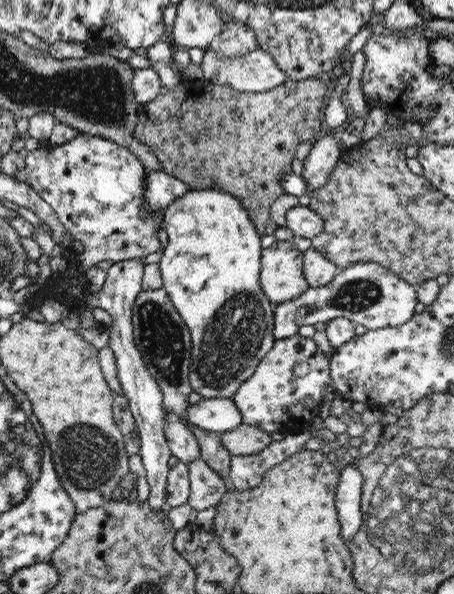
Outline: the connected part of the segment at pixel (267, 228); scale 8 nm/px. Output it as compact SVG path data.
M332 75L311 77L304 80L286 79L283 83L262 92L238 92L229 86L217 85L206 80L199 92L199 85L191 85L185 93L185 83L175 89L163 87L159 95L139 105L136 113L134 139L147 147L157 157L161 171L183 182L191 189L221 189L243 207L257 235L271 235L277 225L269 219L268 210L277 197L283 195L278 180L291 175L290 162L300 142L312 140L324 124L325 100L334 81Z

